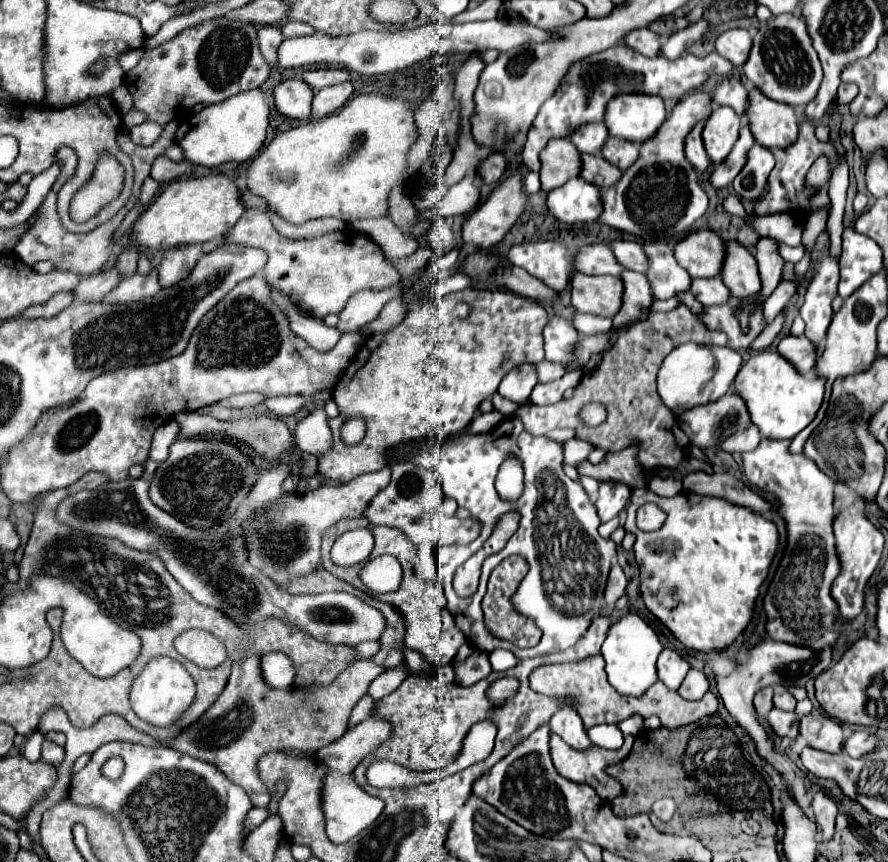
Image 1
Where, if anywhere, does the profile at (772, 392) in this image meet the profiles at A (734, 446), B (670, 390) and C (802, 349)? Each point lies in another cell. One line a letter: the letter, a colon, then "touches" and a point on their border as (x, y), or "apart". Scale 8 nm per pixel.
A: touches (757, 430)
B: touches (738, 370)
C: touches (794, 365)

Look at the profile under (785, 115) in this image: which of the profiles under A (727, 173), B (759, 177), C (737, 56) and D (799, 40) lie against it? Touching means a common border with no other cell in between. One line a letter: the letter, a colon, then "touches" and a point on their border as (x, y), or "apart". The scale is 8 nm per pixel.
A: touches (750, 128)
B: touches (763, 146)
C: apart
D: touches (774, 100)

